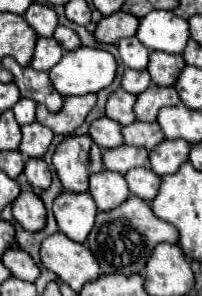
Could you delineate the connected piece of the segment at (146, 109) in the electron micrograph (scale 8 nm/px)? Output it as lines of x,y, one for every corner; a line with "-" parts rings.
150,86
148,90
144,90
134,104
134,114
136,120
142,122
154,122
158,116
158,110
164,106
176,106
180,104
178,92
174,88
160,88
160,86

